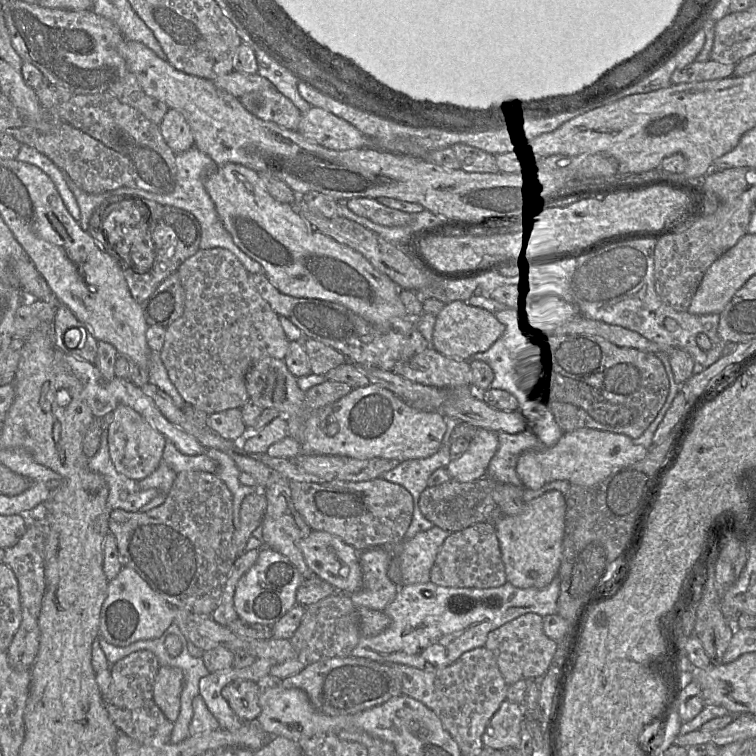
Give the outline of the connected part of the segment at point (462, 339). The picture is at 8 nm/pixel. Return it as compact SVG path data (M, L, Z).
M452 301L446 303L442 310L436 315L433 337L430 346L439 353L458 360L467 360L478 352L484 352L503 334L504 325L500 323L494 313L485 309L470 306L466 301Z

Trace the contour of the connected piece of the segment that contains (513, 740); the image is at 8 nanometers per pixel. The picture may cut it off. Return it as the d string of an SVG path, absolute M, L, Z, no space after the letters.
M505 699L485 727L482 735L484 746L494 749L518 748L523 720L521 704Z

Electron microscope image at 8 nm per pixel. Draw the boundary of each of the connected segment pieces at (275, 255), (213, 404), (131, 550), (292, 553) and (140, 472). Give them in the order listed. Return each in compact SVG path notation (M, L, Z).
M227 163L219 166L215 173L208 176L204 186L234 243L245 254L260 263L262 272L280 292L296 298L339 303L378 328L389 328L402 334L410 334L416 328L415 320L406 314L397 284L373 267L361 253L315 229L302 217L295 205L274 199L264 188L258 172L241 164Z
M225 248L199 249L177 269L185 292L183 315L166 327L165 341L158 353L167 374L186 404L208 415L239 408L248 401L245 377L250 368L265 357L283 360L290 341L269 303L251 283L250 273Z
M189 470L177 473L170 490L166 493L166 499L163 504L147 512L127 512L122 509L109 510L108 530L116 539L122 565L135 570L169 605L201 616L210 616L215 610L220 601L233 564L238 557L233 543L235 527L233 525L232 494L216 473L203 470Z
M280 480L266 488L263 493L267 501L266 510L261 523L264 544L287 557L300 572L304 580L317 577L307 565L299 548L300 541L306 538L312 529L295 509L288 482Z
M118 405L105 420L108 424L109 454L116 470L137 481L152 474L162 463L165 436L154 429L138 412L126 405Z

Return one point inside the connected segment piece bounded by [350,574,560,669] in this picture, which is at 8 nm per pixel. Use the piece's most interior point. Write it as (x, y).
(431, 626)

